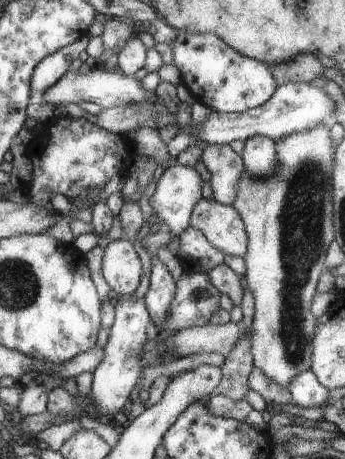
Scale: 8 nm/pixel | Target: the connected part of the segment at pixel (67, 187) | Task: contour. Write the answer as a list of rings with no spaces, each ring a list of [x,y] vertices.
[[[55,118],[43,127],[39,133],[43,137],[43,154],[37,167],[33,168],[31,187],[23,189],[29,197],[28,203],[53,208],[50,199],[56,193],[72,200],[87,188],[101,190],[111,177],[121,173],[122,161],[131,161],[127,143],[120,134],[108,132],[86,118]]]

